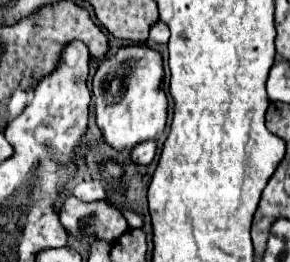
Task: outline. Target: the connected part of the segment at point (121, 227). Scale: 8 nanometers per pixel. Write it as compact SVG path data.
M66 196L58 204L58 216L62 226L74 234L84 238L120 238L128 230L128 222L120 214L120 210L112 208L108 202L82 202L76 196Z

